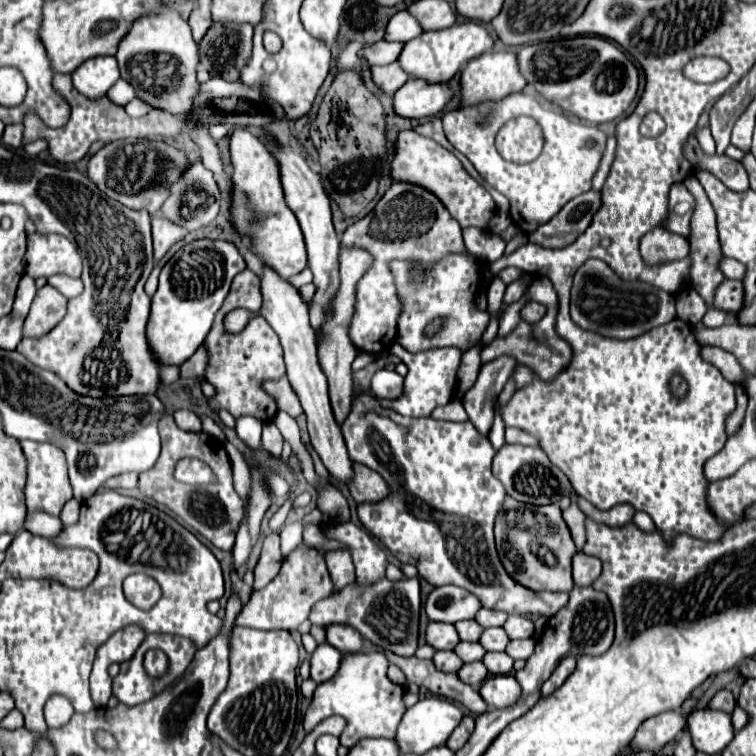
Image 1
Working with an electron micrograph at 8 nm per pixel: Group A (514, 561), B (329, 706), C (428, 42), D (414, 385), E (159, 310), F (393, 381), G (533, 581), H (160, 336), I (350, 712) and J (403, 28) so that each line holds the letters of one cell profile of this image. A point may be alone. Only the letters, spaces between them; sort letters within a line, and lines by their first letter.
A G
B I
C
D
E H
F
J

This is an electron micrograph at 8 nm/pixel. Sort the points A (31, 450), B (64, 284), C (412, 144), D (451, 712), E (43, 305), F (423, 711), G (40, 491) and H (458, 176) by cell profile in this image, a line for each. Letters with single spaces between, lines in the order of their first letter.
A G
B
C H
D F
E

